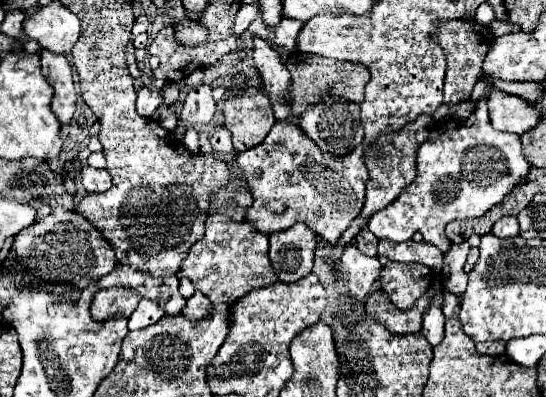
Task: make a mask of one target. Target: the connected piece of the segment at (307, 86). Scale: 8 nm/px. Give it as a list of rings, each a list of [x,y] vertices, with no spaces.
[[[293,53],[285,67],[291,71],[291,83],[293,83],[293,95],[291,95],[291,109],[293,117],[299,117],[307,107],[313,107],[319,103],[319,99],[329,91],[335,95],[335,99],[347,99],[353,103],[363,103],[365,99],[365,85],[371,79],[371,73],[367,67],[359,63],[349,63],[349,61],[335,61],[335,59],[325,59],[319,55],[307,55],[307,53]]]

